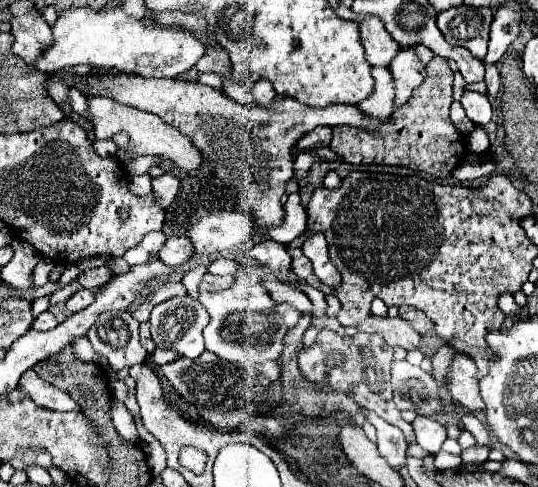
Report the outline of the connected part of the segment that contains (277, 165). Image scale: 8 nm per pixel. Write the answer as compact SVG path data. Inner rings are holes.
M91 74L85 78L81 92L87 96L107 96L115 102L151 112L181 134L189 136L201 150L205 162L213 166L213 174L235 190L237 210L243 208L255 218L255 232L263 238L269 238L271 228L283 224L285 210L281 196L285 194L287 182L293 178L291 150L295 142L317 126L361 126L361 122L365 122L365 114L361 114L357 106L315 108L297 102L297 98L285 98L267 106L255 102L241 106L229 100L221 90L199 82L155 80L131 74Z

